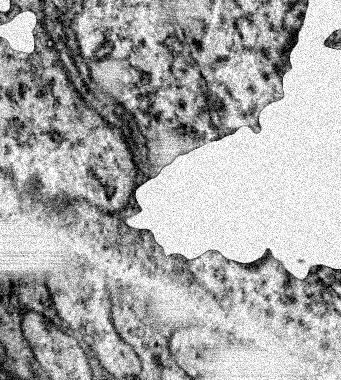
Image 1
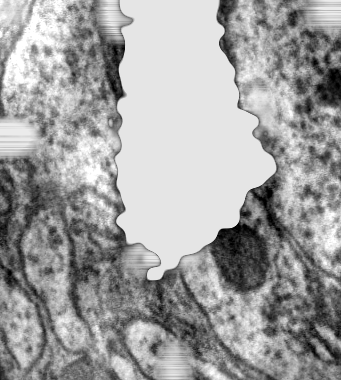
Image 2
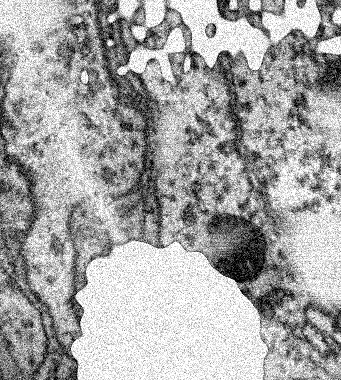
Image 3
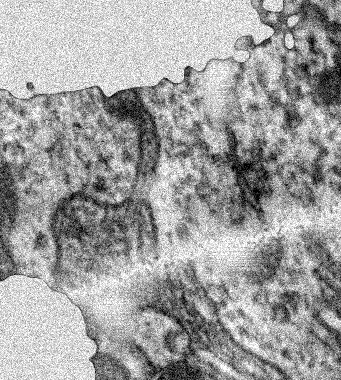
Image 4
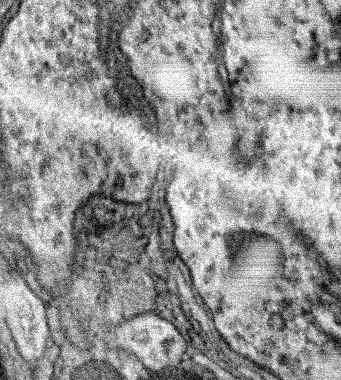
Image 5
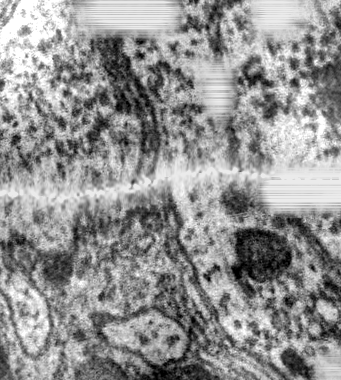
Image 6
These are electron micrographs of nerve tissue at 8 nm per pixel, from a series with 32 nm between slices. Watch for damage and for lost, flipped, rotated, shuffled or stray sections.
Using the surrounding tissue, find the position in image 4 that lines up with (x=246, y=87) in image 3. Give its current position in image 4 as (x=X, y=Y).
(x=239, y=99)

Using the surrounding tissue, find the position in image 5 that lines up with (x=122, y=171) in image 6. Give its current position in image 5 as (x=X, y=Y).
(x=144, y=168)

